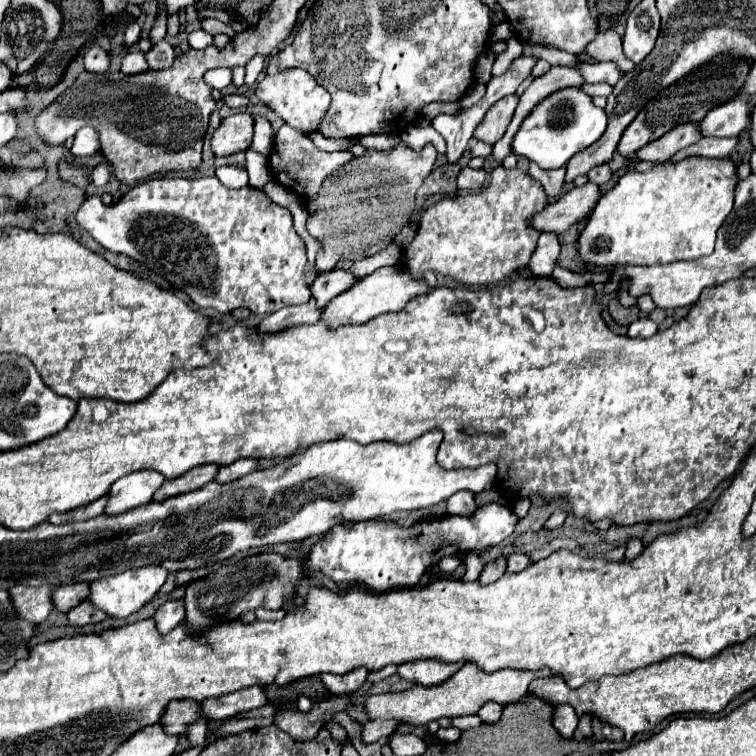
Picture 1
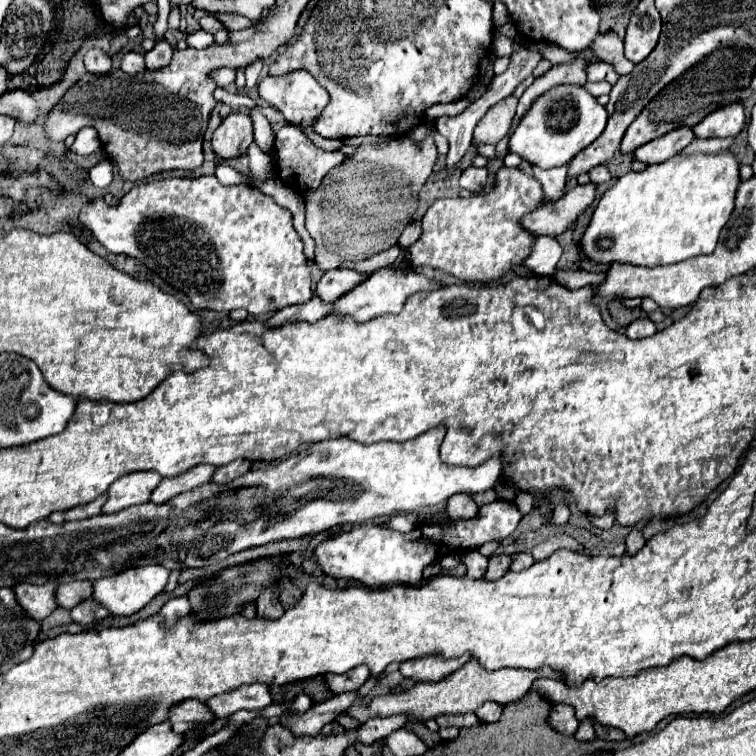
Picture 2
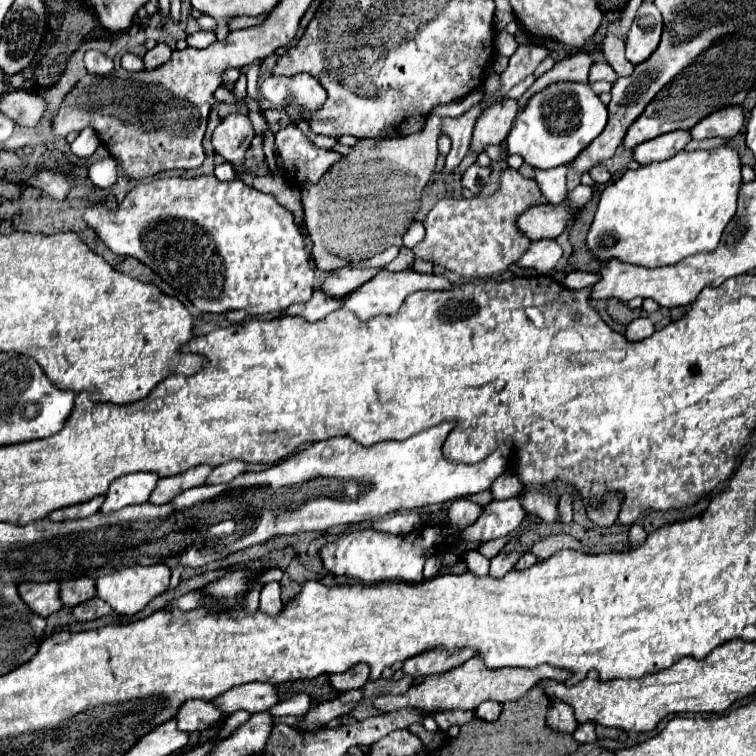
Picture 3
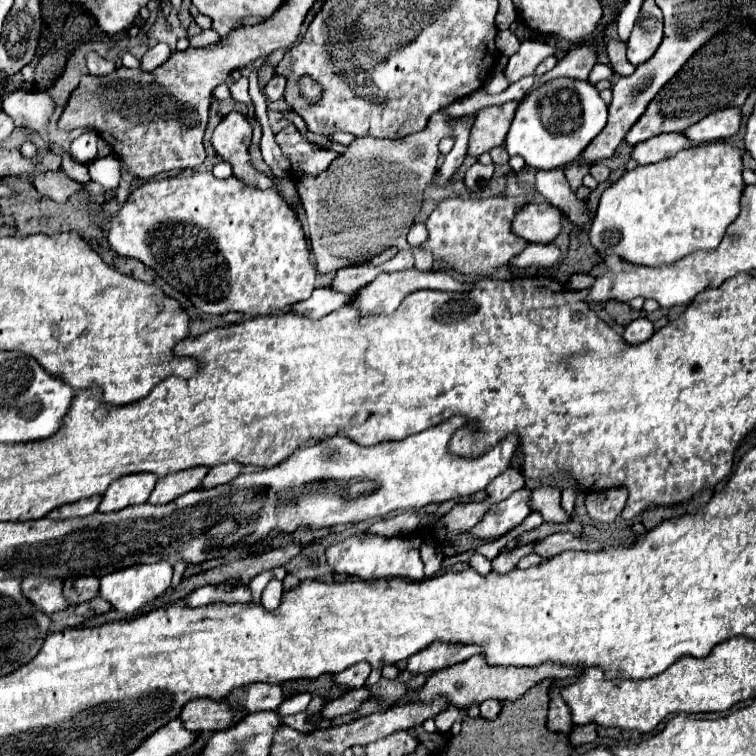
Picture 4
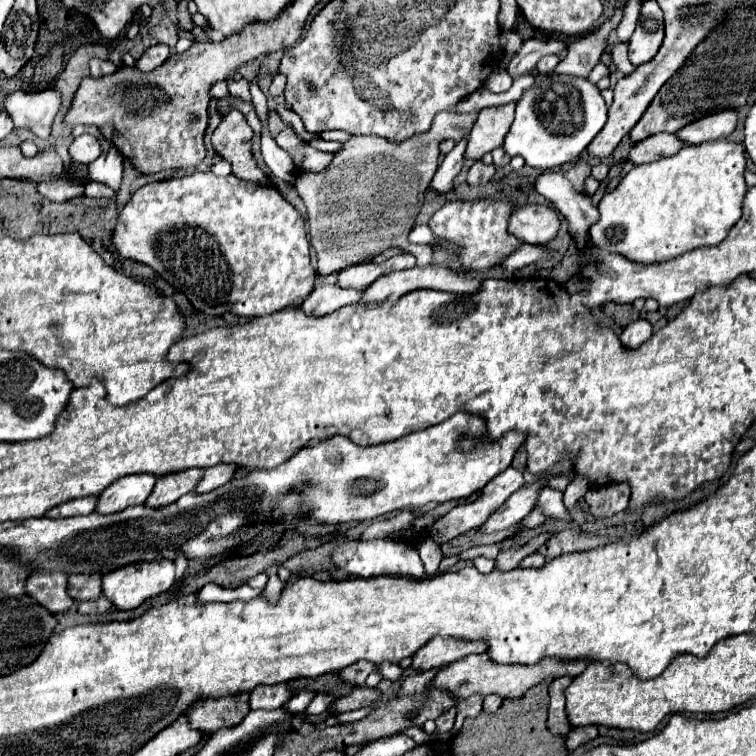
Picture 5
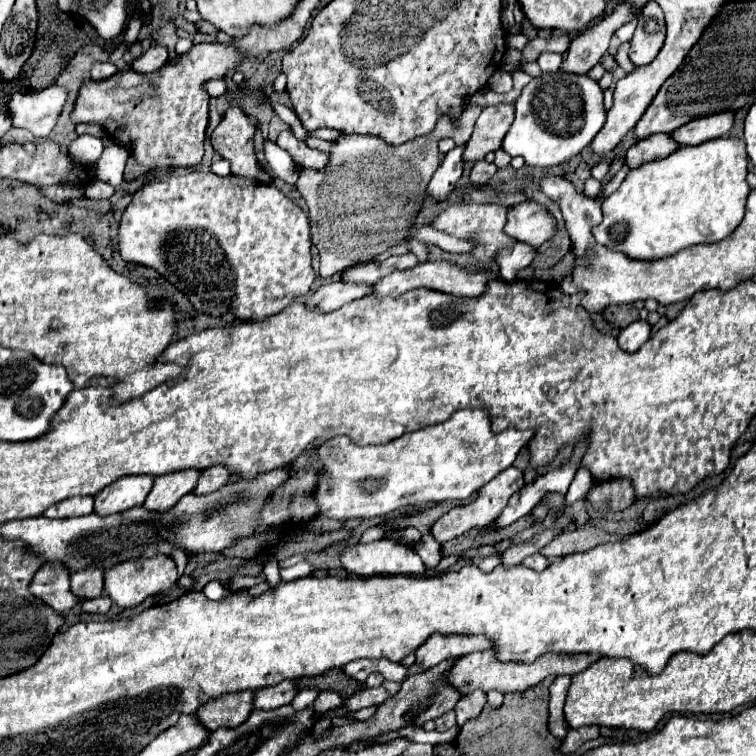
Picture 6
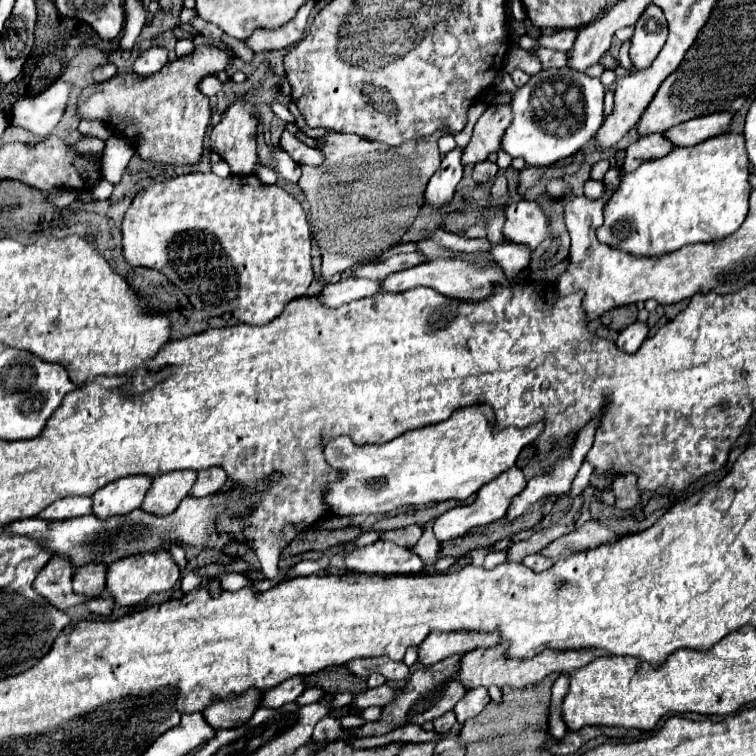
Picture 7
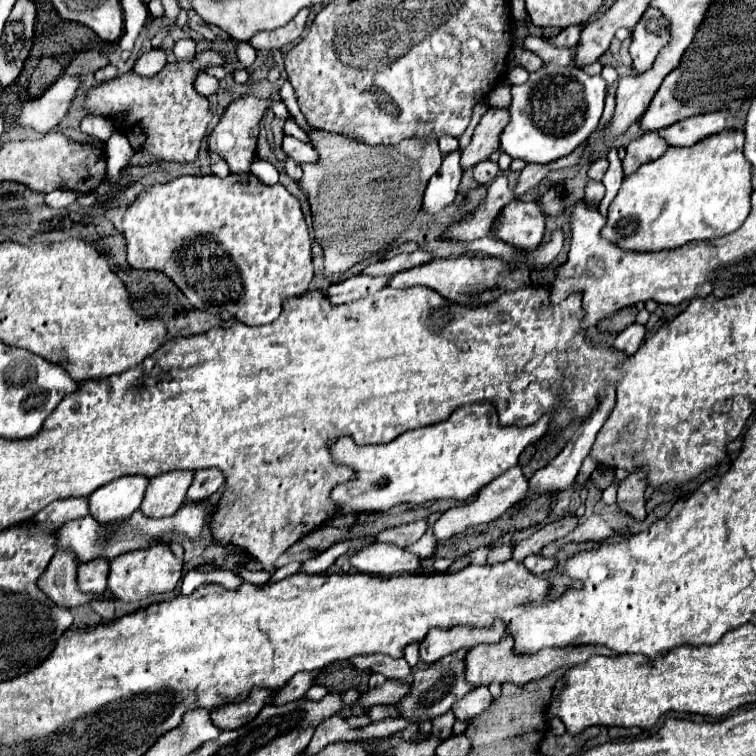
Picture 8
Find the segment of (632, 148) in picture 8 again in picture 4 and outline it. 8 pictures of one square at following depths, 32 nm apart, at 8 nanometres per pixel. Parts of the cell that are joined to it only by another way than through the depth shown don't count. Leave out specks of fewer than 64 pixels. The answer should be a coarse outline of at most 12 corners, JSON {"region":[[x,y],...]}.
{"region":[[660,134],[634,146],[632,160],[652,164],[688,146],[682,134]]}

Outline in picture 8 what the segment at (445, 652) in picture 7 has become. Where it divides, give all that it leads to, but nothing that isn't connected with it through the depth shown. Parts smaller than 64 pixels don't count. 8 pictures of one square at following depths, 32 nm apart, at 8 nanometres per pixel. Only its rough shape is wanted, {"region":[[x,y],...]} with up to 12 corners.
{"region":[[504,624],[492,628],[432,628],[420,658],[440,658],[476,644],[504,638]]}

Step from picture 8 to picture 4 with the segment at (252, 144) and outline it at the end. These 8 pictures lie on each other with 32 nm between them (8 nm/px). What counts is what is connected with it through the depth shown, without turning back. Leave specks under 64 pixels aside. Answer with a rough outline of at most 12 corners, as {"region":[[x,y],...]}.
{"region":[[240,112],[216,126],[212,146],[236,178],[278,188],[250,164],[252,126]]}

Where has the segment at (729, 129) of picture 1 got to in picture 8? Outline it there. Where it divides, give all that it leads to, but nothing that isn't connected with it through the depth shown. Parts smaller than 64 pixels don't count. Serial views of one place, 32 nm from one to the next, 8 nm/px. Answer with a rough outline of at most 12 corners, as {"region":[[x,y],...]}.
{"region":[[726,112],[690,116],[658,134],[670,146],[692,146],[726,128]]}

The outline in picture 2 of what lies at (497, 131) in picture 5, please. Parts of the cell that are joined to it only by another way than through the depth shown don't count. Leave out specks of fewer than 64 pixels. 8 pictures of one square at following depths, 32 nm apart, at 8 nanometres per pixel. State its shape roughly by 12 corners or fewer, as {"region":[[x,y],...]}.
{"region":[[518,100],[494,104],[474,128],[474,146],[498,144],[510,130]]}

